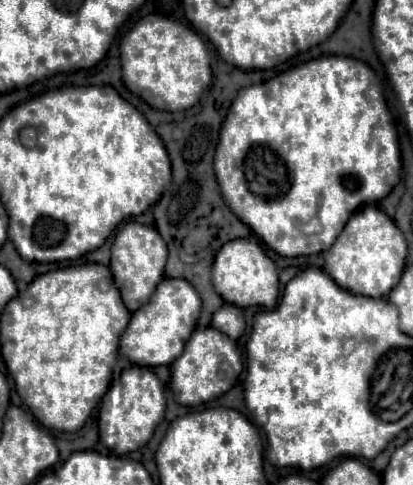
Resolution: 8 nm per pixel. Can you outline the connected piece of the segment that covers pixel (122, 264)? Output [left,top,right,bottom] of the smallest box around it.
[109,221,167,311]

